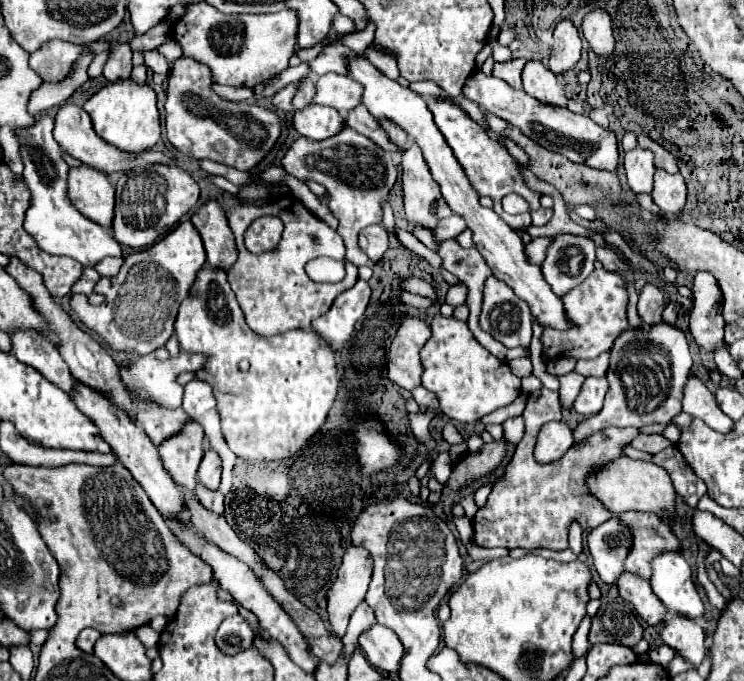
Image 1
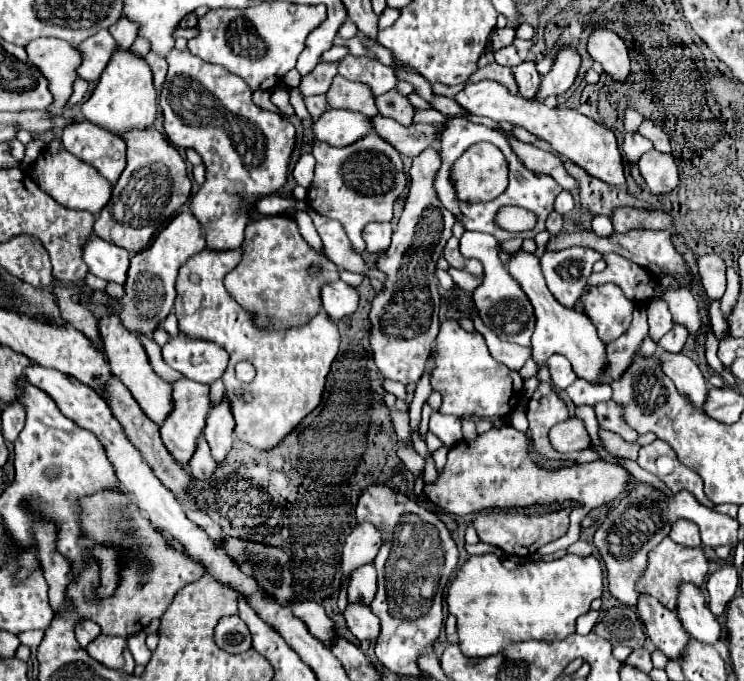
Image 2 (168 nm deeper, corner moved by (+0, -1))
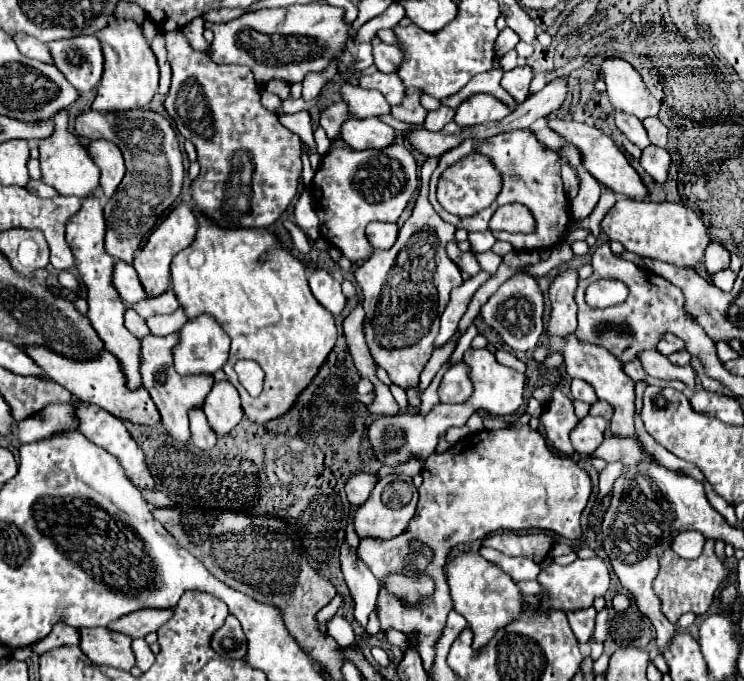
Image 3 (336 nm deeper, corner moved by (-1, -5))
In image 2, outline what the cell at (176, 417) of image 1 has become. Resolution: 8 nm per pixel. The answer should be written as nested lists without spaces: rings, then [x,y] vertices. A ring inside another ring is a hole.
[[[111,309],[107,315],[103,315],[99,319],[99,335],[103,341],[103,353],[109,361],[109,367],[115,373],[115,377],[131,391],[133,399],[141,405],[141,409],[147,413],[147,417],[151,421],[155,421],[155,423],[165,421],[165,417],[171,409],[171,385],[167,381],[163,381],[159,375],[155,375],[155,371],[151,369],[147,353],[137,337],[137,333],[129,331],[121,323],[119,315]]]

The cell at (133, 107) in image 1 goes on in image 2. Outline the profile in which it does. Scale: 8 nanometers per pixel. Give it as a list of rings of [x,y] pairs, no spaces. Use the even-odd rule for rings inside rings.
[[[117,49],[111,55],[109,65],[99,77],[93,95],[81,105],[83,117],[111,133],[123,133],[135,127],[151,127],[157,113],[157,91],[153,87],[153,75],[145,57],[135,55],[131,49]]]

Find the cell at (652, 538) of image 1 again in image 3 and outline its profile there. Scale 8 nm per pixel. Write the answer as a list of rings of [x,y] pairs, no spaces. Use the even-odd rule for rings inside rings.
[[[706,541],[702,555],[698,559],[694,559],[694,561],[684,561],[672,549],[666,549],[662,553],[662,557],[660,557],[660,573],[654,579],[654,591],[660,597],[662,613],[674,625],[688,611],[694,611],[696,615],[704,615],[708,611],[712,599],[714,599],[716,589],[720,589],[720,585],[724,583],[726,577],[728,577],[728,569],[716,557],[712,541]]]

